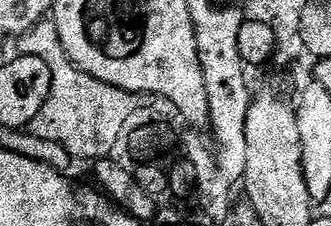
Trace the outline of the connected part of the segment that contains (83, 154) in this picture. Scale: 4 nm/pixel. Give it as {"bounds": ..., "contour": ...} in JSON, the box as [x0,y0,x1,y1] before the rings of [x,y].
{"bounds":[18,21,150,161],"contour":[[[45,21],[34,25],[25,35],[19,36],[18,43],[20,43],[19,54],[33,55],[46,61],[52,74],[46,105],[42,105],[42,109],[38,109],[38,117],[34,117],[34,121],[28,123],[26,128],[28,134],[42,141],[60,143],[76,161],[80,159],[95,161],[111,156],[116,142],[119,139],[121,142],[125,134],[124,126],[135,117],[139,107],[150,103],[149,96],[123,91],[114,85],[98,81],[93,75],[87,75],[82,68],[76,67],[64,52],[55,22]]]}

